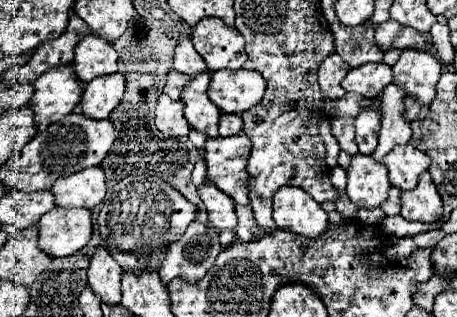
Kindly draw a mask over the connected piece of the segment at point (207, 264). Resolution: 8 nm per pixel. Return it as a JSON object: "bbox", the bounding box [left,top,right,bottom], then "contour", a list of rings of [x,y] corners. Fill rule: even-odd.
{"bbox":[159,221,219,285],"contour":[[[193,221],[183,233],[183,239],[167,247],[167,255],[159,267],[161,281],[165,285],[175,277],[185,277],[189,283],[201,281],[213,267],[219,251],[219,231]]]}

